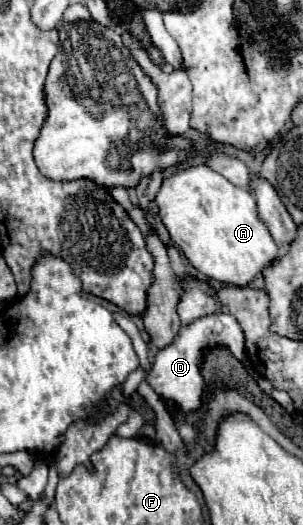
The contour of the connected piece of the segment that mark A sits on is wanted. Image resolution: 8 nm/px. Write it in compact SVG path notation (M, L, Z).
M206 165L180 169L172 177L164 179L156 203L160 207L160 217L172 237L172 241L184 251L186 259L194 265L196 271L200 271L204 277L220 281L224 285L236 285L246 287L250 285L258 273L262 273L276 257L278 257L278 245L274 243L268 225L258 217L256 199L250 191L240 189L232 185L226 177L212 171Z

